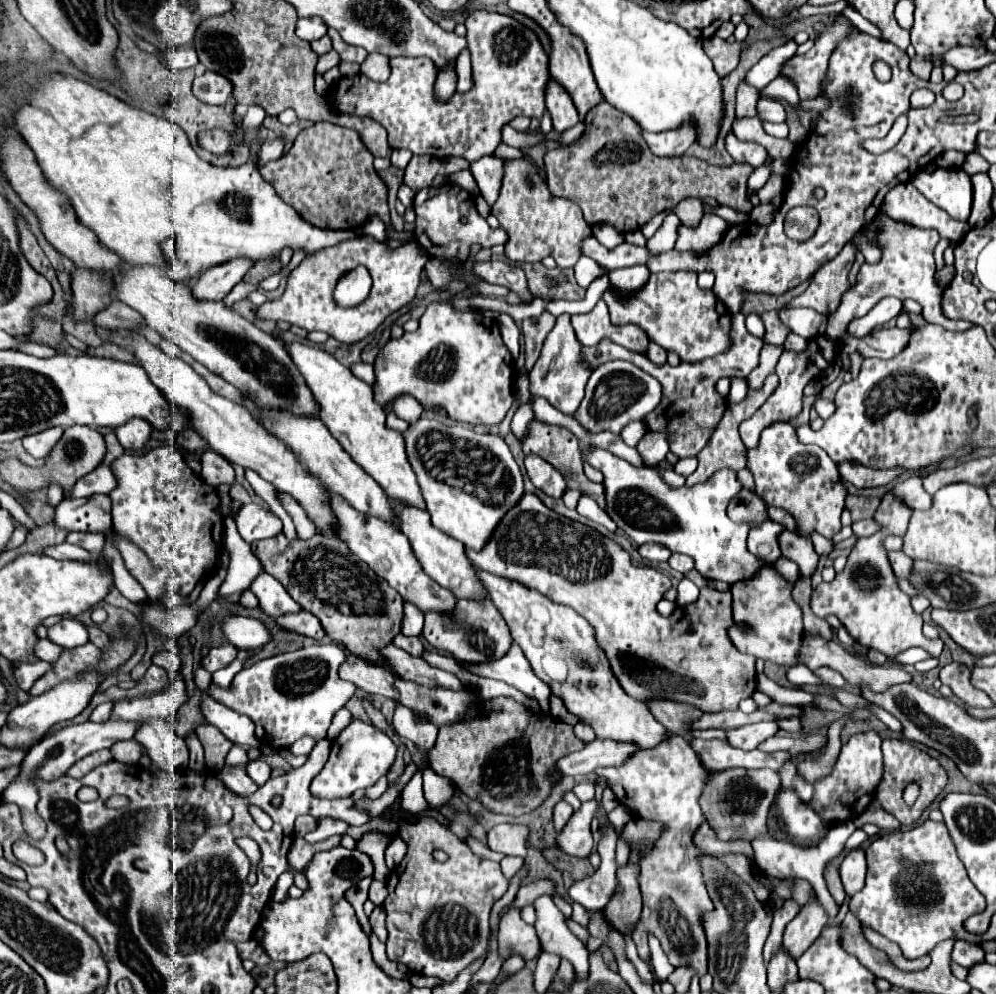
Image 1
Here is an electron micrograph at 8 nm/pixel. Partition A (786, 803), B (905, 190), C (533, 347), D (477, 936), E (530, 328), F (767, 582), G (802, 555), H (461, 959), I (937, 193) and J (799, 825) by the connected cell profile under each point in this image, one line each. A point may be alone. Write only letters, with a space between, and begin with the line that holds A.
A J
B
C E
D H
F
G
I

